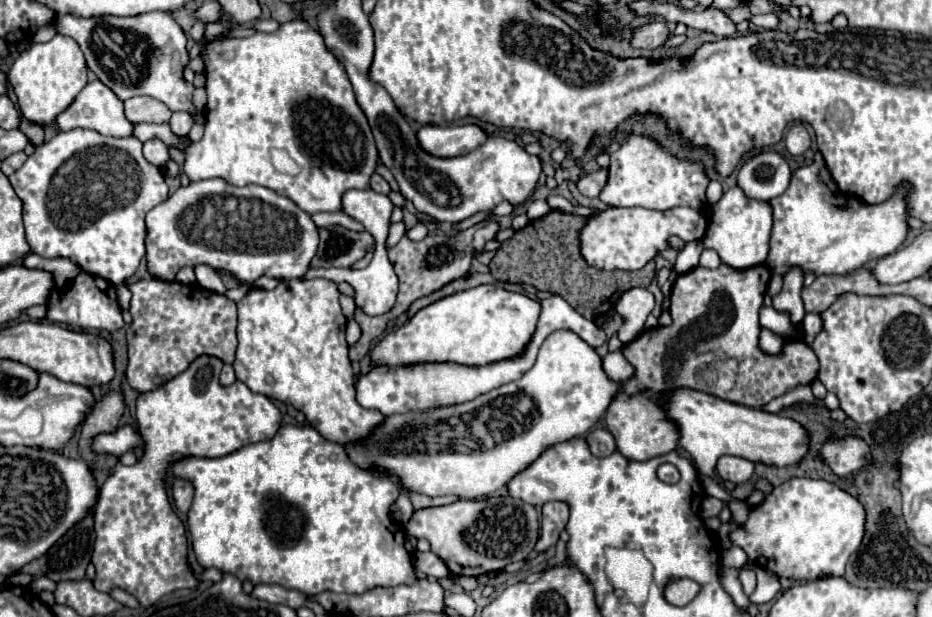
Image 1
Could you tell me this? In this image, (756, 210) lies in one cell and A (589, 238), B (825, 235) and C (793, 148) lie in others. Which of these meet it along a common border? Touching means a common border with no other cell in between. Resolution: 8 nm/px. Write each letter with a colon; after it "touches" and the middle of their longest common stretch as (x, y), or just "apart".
A: touches (706, 226)
B: touches (771, 230)
C: apart

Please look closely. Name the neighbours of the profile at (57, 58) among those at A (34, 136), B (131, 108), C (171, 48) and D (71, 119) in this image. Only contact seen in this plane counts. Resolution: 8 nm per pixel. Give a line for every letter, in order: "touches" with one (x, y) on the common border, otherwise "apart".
A: touches (29, 121)
B: apart
C: touches (77, 46)
D: touches (72, 102)

